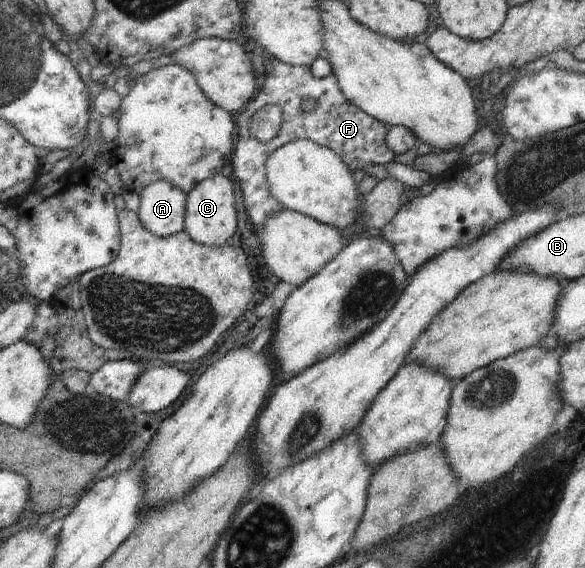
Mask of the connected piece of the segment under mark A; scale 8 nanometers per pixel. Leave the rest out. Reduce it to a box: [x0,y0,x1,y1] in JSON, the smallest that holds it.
[139,180,188,237]

